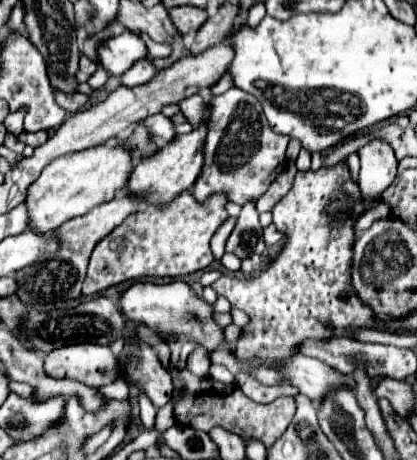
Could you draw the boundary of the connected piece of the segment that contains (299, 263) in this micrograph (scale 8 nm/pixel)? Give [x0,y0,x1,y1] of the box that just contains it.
[212,162,376,370]

